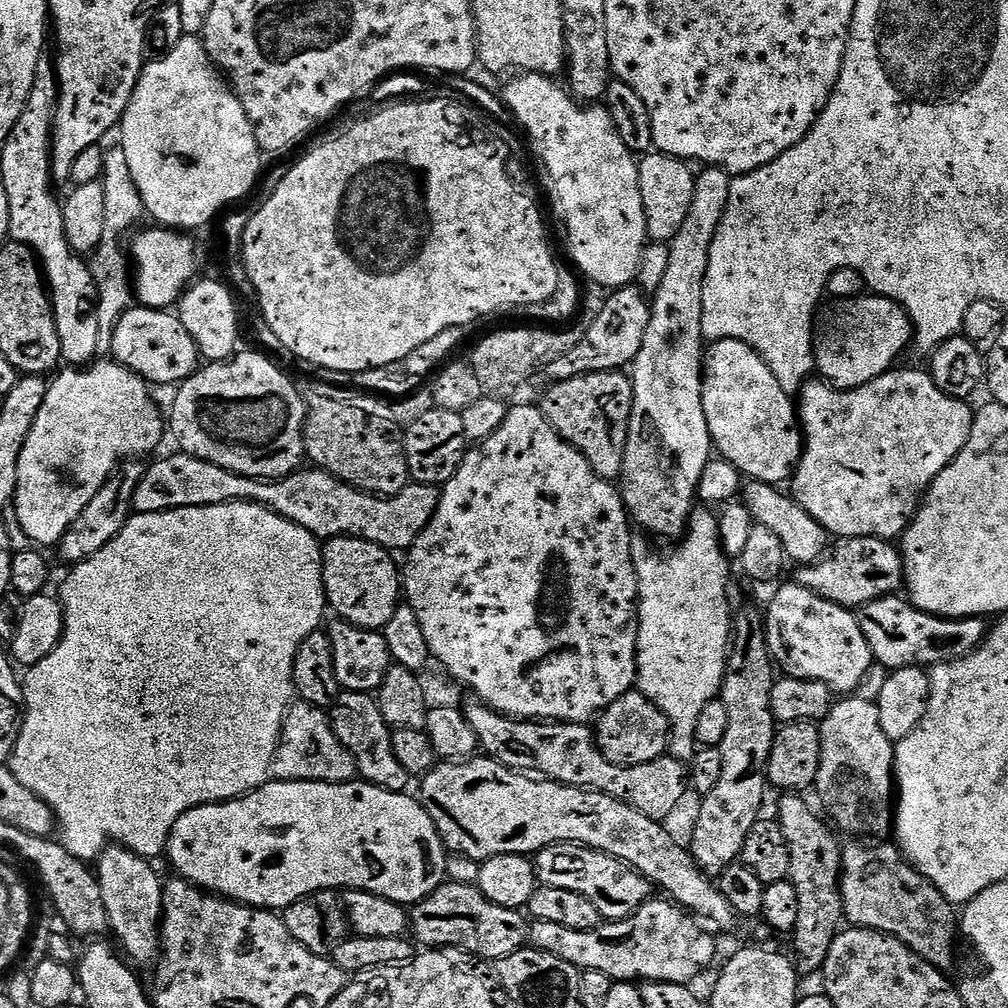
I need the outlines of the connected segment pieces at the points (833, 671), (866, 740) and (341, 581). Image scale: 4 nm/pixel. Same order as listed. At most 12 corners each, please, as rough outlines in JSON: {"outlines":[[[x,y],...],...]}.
{"outlines":[[[781,583],[766,608],[784,676],[852,694],[874,668],[855,611]],[[875,701],[821,721],[814,788],[842,831],[894,824],[895,745]],[[353,536],[322,548],[329,609],[383,630],[402,600],[389,549]]]}

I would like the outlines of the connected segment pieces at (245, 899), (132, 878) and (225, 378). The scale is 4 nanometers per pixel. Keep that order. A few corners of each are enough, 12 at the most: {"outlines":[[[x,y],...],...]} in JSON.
{"outlines":[[[276,780],[186,810],[173,873],[283,910],[411,906],[449,853],[419,799]],[[123,846],[94,864],[111,935],[129,961],[160,946],[164,884]],[[260,352],[175,389],[179,451],[255,480],[305,459],[306,400]]]}

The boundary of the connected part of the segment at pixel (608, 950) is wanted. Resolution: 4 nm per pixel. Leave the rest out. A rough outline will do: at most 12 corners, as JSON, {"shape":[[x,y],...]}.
{"shape":[[667,898],[531,947],[614,982],[691,985],[716,940]]}

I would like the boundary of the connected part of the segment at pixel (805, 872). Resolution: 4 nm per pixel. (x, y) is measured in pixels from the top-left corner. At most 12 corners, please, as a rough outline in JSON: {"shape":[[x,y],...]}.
{"shape":[[805,797],[778,799],[797,891],[795,965],[821,971],[844,920],[842,848]]}

